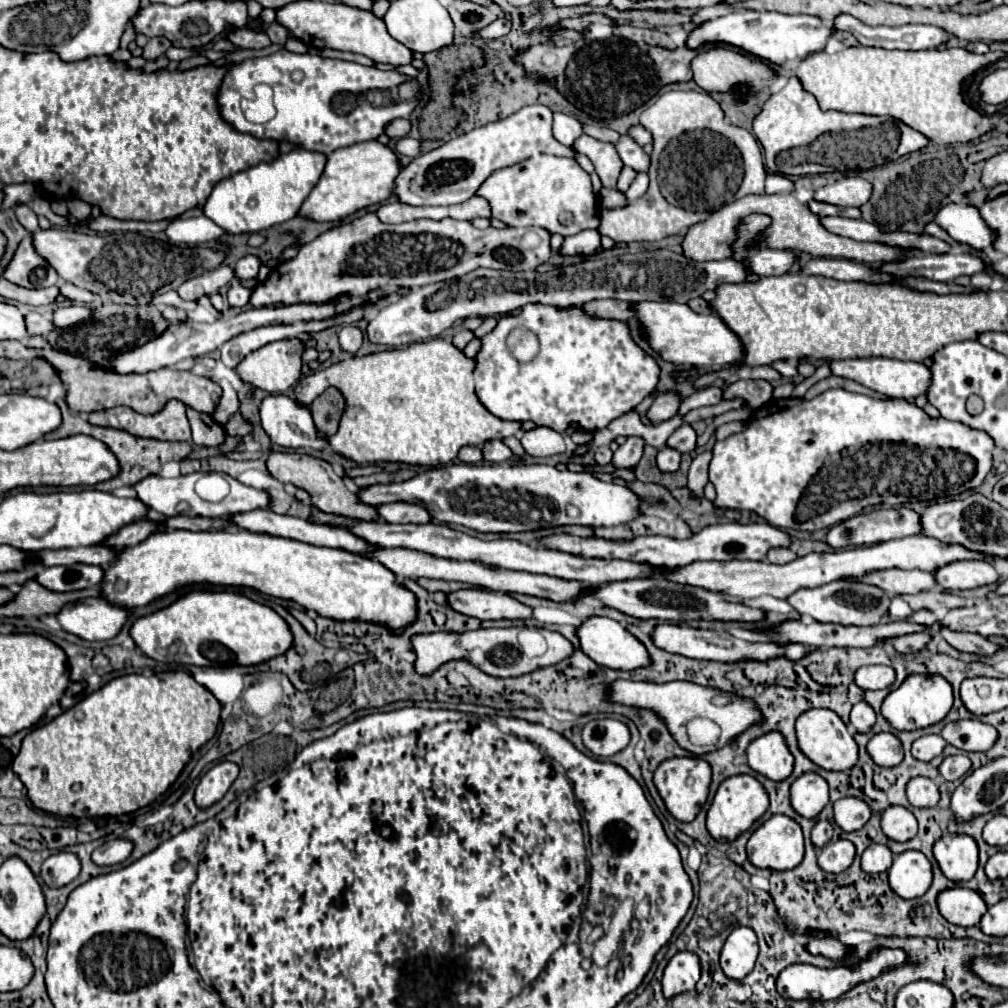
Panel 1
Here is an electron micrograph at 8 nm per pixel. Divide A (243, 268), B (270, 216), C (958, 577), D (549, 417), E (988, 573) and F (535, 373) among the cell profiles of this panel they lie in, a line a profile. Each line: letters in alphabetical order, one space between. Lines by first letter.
A
B
C E
D F

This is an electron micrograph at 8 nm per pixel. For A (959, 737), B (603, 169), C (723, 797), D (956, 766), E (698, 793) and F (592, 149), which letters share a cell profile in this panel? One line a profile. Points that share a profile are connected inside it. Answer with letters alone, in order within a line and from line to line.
A
B F
C
D
E

